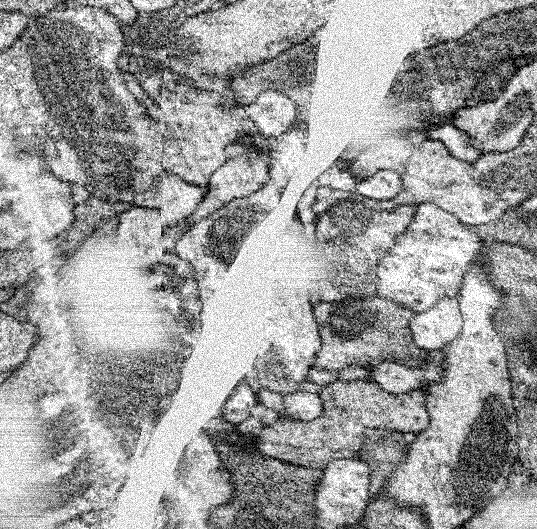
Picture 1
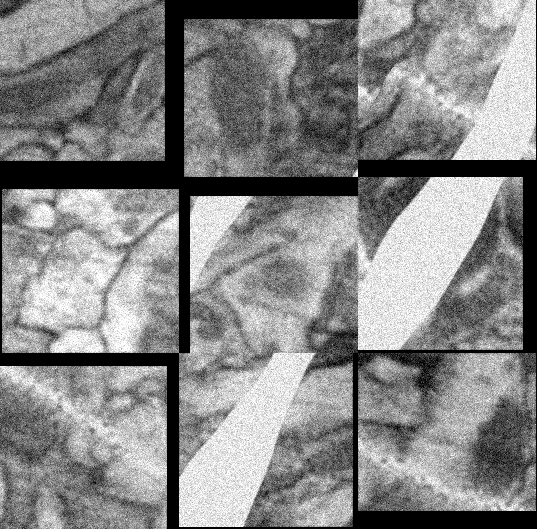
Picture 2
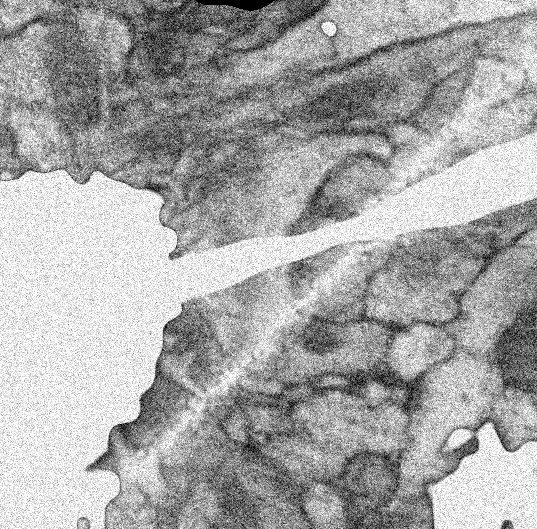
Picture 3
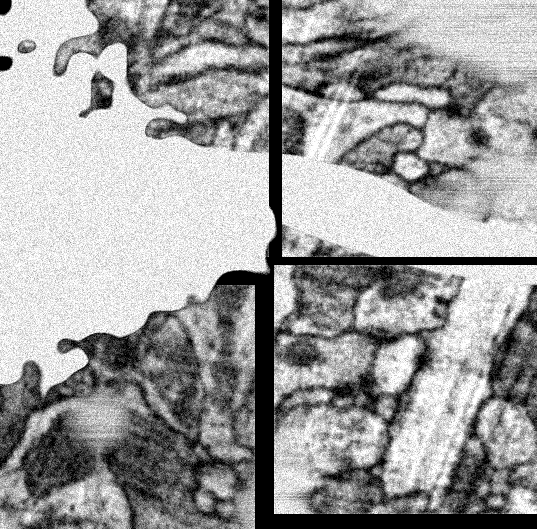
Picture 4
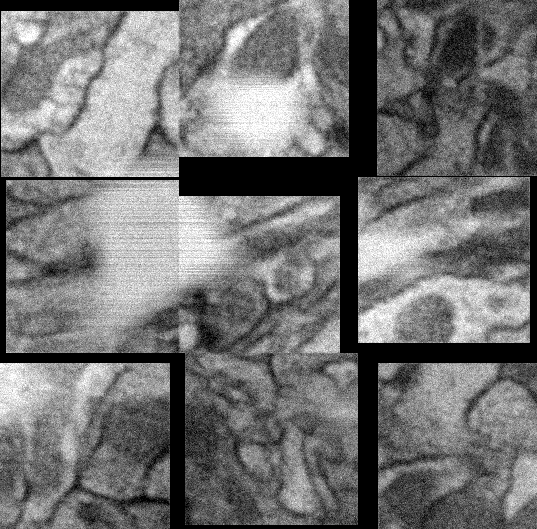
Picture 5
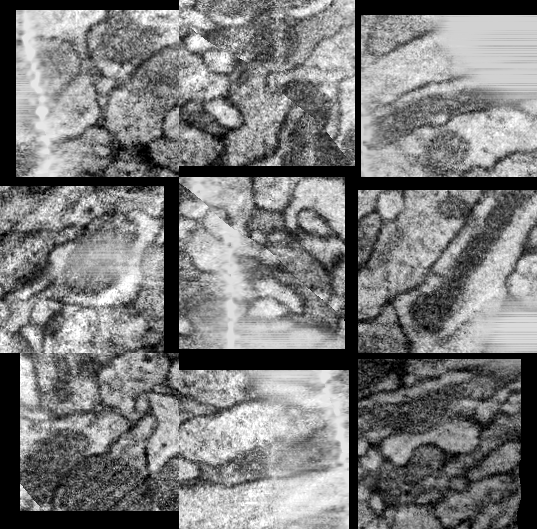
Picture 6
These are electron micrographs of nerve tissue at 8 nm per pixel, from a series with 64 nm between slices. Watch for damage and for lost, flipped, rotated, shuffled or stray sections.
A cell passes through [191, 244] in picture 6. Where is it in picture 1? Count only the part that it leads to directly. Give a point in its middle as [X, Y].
[302, 406]

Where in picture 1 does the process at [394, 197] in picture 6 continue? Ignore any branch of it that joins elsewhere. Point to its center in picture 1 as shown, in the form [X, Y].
[385, 185]

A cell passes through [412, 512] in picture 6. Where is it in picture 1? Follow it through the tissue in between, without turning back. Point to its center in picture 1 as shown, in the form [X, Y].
[430, 260]

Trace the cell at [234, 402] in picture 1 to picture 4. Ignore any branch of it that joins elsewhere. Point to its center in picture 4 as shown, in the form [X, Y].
[206, 503]

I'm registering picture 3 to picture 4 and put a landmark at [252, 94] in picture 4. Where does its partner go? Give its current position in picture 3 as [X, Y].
[212, 131]

